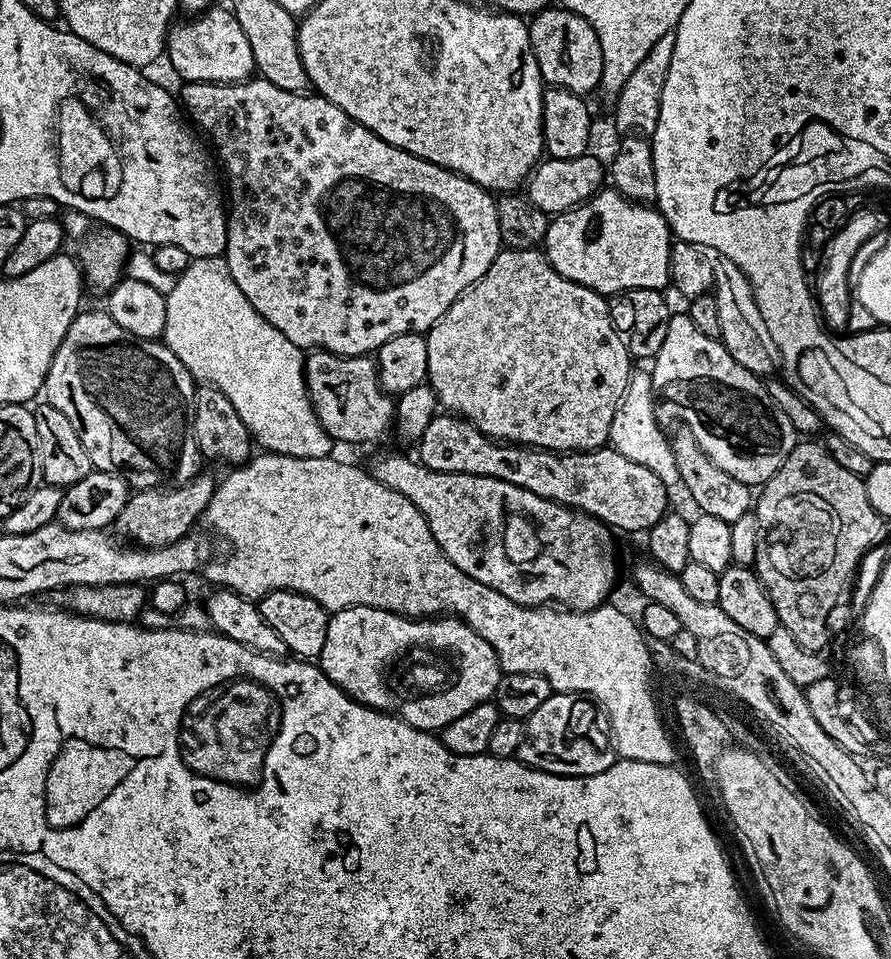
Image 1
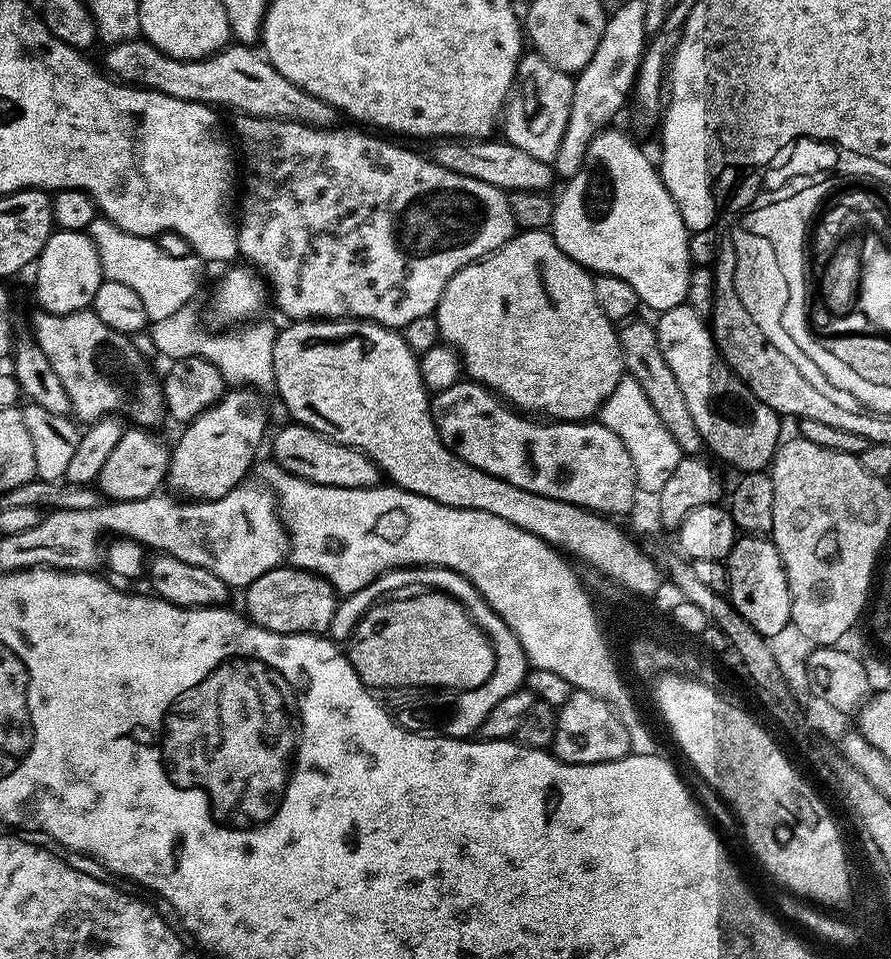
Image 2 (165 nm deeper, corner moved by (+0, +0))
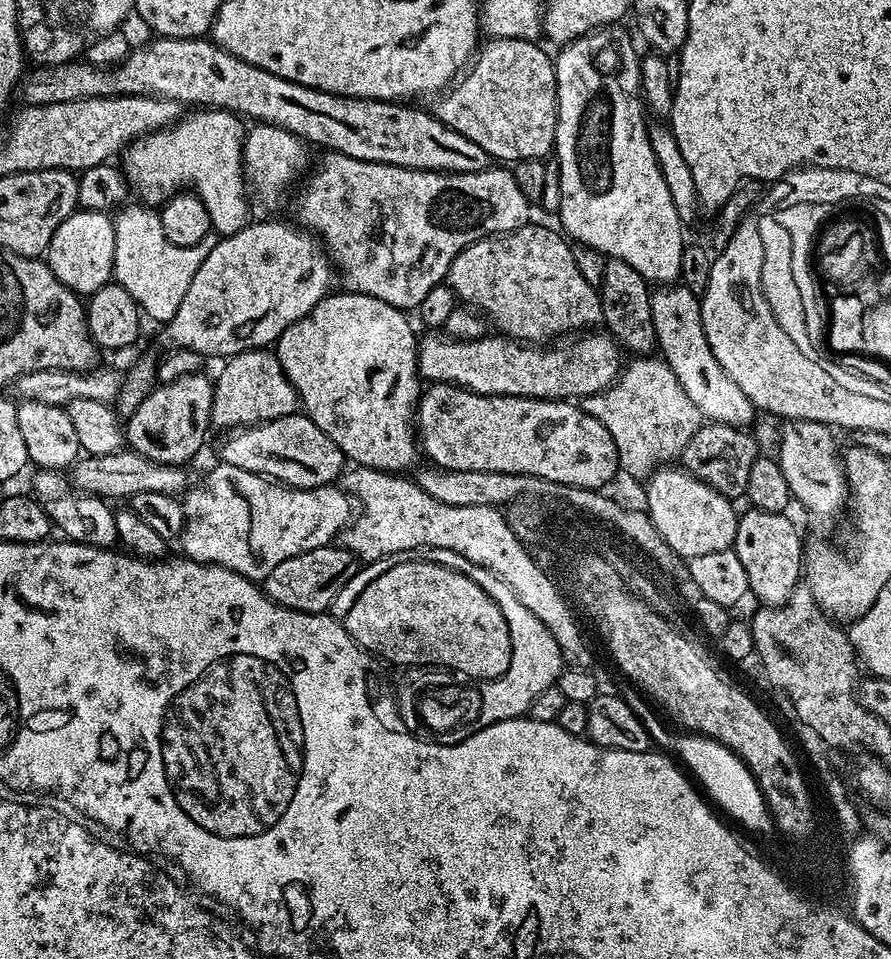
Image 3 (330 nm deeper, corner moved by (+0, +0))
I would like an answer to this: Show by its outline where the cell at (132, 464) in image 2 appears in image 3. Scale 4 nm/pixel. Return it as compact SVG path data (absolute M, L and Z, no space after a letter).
M203 371L191 372L182 378L178 378L169 384L160 384L153 387L148 393L148 397L134 410L132 416L126 420L126 444L131 451L142 454L154 462L163 464L187 465L187 460L192 460L200 452L200 447L204 444L204 439L210 433L212 423L212 399L214 390L212 389L213 381L204 377Z

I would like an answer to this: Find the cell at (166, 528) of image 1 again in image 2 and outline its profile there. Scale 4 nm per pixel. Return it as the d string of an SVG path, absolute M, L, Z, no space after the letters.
M236 386L225 391L224 396L218 403L207 408L202 414L198 414L193 420L189 420L184 432L177 438L176 444L171 445L172 457L168 463L167 487L177 497L189 500L217 500L230 490L239 488L245 483L248 471L257 463L256 451L260 448L260 443L264 440L264 431L268 428L268 412L264 409L264 404L260 401L261 393L247 386Z

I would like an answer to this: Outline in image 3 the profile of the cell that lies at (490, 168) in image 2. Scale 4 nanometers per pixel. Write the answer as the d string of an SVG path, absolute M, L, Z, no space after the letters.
M169 36L152 38L145 48L133 47L123 62L111 68L98 68L87 62L73 62L40 66L32 71L29 71L18 85L18 100L20 96L19 103L24 106L61 104L71 100L82 100L85 96L154 96L178 100L184 106L206 104L202 106L234 112L252 122L273 124L300 137L309 145L321 144L324 150L341 152L350 158L366 162L417 168L423 172L481 172L490 167L488 152L482 150L478 142L470 142L470 138L458 134L458 130L450 130L450 126L437 120L431 111L423 112L422 109L412 108L416 106L409 106L404 102L335 96L332 92L307 88L286 78L278 78L250 62L242 62L242 58L230 54L225 48L219 48L208 38L194 40L179 40Z

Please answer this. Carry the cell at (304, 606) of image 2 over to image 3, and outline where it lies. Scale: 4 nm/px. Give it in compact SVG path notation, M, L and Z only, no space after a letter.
M346 547L315 548L306 550L306 554L286 558L286 562L274 566L274 570L270 570L268 577L263 580L262 587L273 602L290 610L327 613L334 598L338 598L338 590L342 590L342 586L346 586L346 582L358 574L361 566L362 561Z

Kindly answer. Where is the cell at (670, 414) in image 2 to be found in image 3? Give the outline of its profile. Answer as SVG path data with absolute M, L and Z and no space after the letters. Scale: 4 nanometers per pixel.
M609 259L604 265L604 277L598 285L600 305L604 315L602 324L617 344L628 348L632 354L652 354L657 351L656 331L652 317L652 292L649 281L621 260Z

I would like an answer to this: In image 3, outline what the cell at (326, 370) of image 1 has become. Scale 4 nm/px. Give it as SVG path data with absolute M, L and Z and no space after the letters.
M333 291L331 294L323 296L314 306L314 310L310 310L310 314L298 318L298 322L291 324L277 338L274 345L276 357L286 374L286 378L294 386L303 415L310 417L314 422L314 426L318 426L318 430L322 430L322 434L329 436L344 451L345 457L353 465L361 468L377 468L379 472L389 474L407 473L407 468L410 467L409 469L411 469L417 463L417 461L415 462L416 452L418 456L416 410L422 395L422 377L418 363L418 335L416 336L415 330L412 329L411 322L404 317L407 315L401 309L390 306L390 302L382 302L382 298L374 298L361 292L339 291Z

